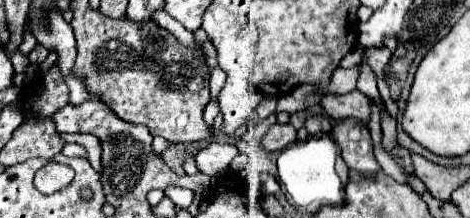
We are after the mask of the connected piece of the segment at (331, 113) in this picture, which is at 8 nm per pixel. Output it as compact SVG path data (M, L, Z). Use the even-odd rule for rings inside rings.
M358 89L346 93L346 95L334 95L334 93L328 93L324 95L322 99L322 109L326 111L328 117L334 117L334 119L358 119L362 123L368 123L368 117L370 117L370 99L360 93Z

